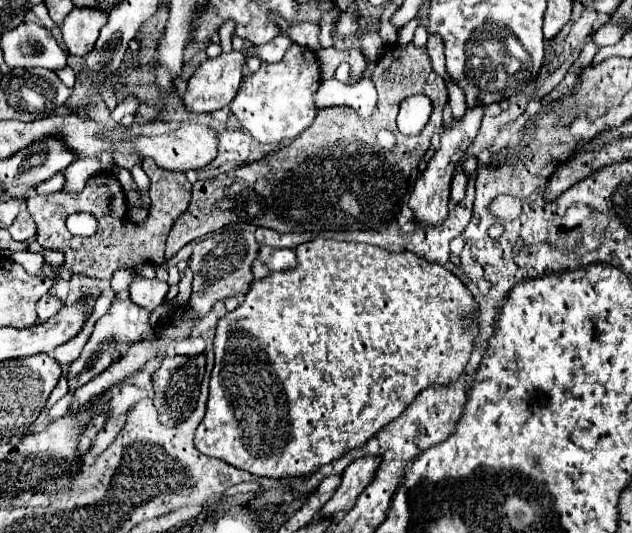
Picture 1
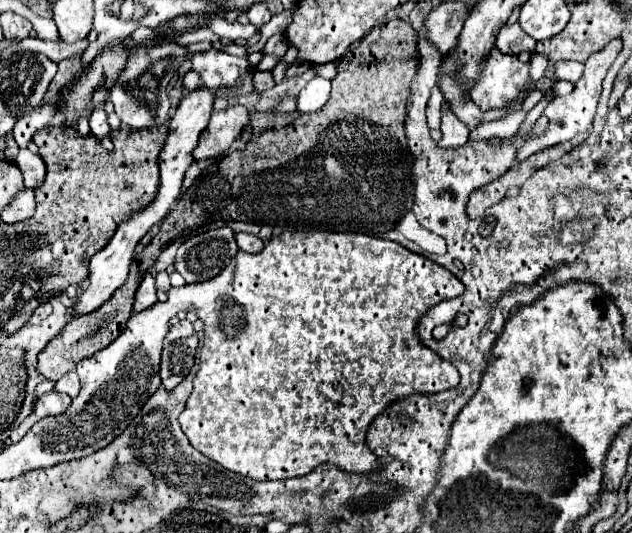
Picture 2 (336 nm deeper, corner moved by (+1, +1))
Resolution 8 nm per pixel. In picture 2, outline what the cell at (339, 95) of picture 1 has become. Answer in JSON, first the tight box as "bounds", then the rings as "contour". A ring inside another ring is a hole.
{"bounds":[297,78,329,112],"contour":[[[311,78],[303,90],[301,90],[301,104],[299,104],[299,96],[297,96],[297,108],[301,112],[317,112],[325,106],[325,102],[329,100],[329,80],[323,78]]]}

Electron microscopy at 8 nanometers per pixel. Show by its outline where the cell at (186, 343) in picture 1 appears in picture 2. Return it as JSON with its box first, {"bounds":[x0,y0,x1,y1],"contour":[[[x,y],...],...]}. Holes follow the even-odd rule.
{"bounds":[167,318,195,342],"contour":[[[185,318],[185,320],[181,320],[179,324],[175,324],[175,326],[171,326],[171,328],[169,328],[169,332],[167,332],[167,340],[169,340],[169,342],[173,342],[173,340],[187,338],[187,336],[193,336],[193,334],[195,334],[193,324]]]}

